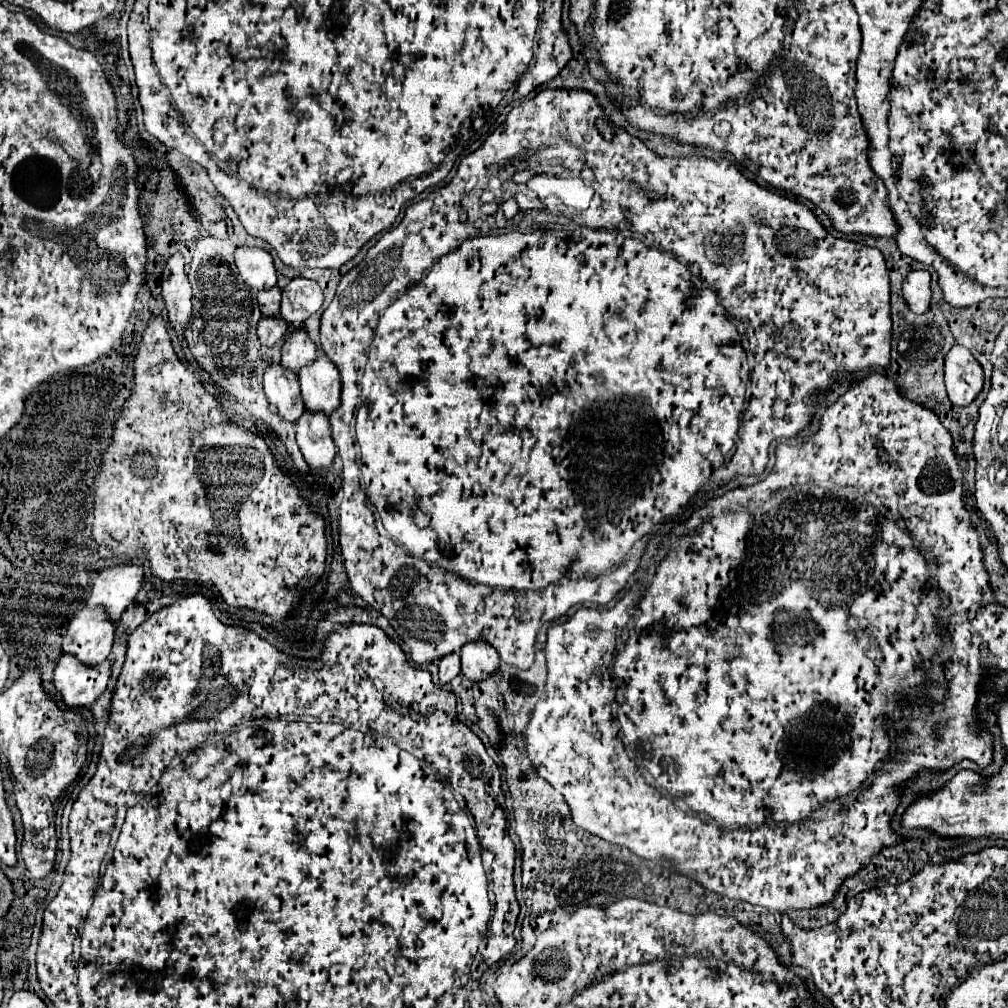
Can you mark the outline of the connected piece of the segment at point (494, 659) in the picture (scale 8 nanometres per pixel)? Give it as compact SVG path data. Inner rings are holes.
M484 640L468 642L460 650L460 658L462 658L462 674L474 682L488 678L500 664L500 656Z

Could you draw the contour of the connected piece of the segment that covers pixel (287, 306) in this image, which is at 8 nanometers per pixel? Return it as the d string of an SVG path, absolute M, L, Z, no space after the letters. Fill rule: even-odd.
M294 278L282 290L280 316L294 326L302 326L308 316L312 316L322 306L322 290L314 280Z

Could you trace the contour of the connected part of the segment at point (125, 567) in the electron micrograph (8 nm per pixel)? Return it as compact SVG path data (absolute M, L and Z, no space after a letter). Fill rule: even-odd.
M118 564L102 570L94 580L88 608L104 608L112 622L118 622L122 612L132 604L142 586L142 568L134 564Z

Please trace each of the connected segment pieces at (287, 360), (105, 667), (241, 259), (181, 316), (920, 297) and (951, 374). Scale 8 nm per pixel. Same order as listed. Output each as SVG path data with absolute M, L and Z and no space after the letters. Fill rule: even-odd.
M304 328L288 332L282 340L282 364L292 372L298 372L302 366L314 362L316 346Z
M70 654L58 658L52 674L52 684L60 694L66 708L90 708L92 702L106 690L110 680L112 662L106 660L100 666L84 666Z
M238 246L234 252L234 262L244 282L256 290L272 288L278 280L272 256L264 248Z
M172 254L162 270L162 298L168 308L168 318L176 334L182 338L184 326L192 312L192 288L186 278L182 254Z
M912 270L904 280L904 298L912 312L924 314L930 308L930 272Z
M954 346L946 354L946 390L954 406L970 406L984 386L984 370L968 348Z

